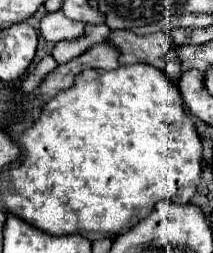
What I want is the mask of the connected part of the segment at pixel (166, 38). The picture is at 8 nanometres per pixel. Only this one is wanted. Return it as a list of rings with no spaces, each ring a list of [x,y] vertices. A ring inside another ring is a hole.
[[[112,31],[108,35],[108,41],[112,41],[120,49],[122,65],[148,63],[162,69],[174,85],[178,83],[182,65],[178,59],[166,59],[170,53],[176,53],[176,45],[168,33],[152,33],[138,37],[130,31]]]

